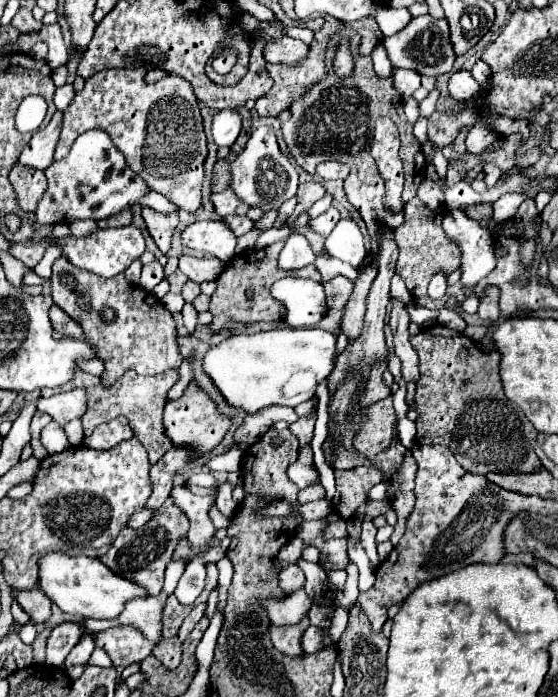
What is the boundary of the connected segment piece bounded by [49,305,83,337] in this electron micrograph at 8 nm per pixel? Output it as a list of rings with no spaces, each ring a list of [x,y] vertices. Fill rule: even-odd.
[[[53,305],[53,307],[49,309],[49,317],[51,317],[53,327],[55,327],[55,331],[57,331],[59,335],[79,337],[79,335],[83,333],[83,327],[81,327],[75,319],[71,319],[69,315],[65,315],[65,311],[59,311],[57,305]]]

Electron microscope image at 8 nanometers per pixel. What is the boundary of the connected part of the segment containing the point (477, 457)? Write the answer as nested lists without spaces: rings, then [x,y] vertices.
[[[445,327],[445,335],[432,335],[423,330],[415,337],[411,337],[413,349],[419,355],[421,377],[417,381],[415,391],[415,411],[417,411],[417,441],[423,445],[445,445],[453,451],[461,467],[473,475],[487,475],[487,473],[533,473],[541,469],[541,461],[535,455],[535,439],[537,429],[525,419],[521,407],[511,403],[505,397],[505,389],[499,377],[501,355],[497,351],[483,353],[479,345],[465,337],[459,331]]]

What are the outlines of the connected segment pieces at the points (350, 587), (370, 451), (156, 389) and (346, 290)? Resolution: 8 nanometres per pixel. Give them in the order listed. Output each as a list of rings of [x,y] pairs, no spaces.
[[[349,563],[345,571],[347,571],[347,583],[337,593],[335,607],[345,607],[347,611],[351,611],[351,607],[355,605],[355,599],[359,595],[359,589],[357,589],[357,565],[355,563]]]
[[[391,397],[373,403],[366,408],[366,413],[368,417],[353,437],[353,445],[359,452],[374,457],[389,447],[397,423],[397,413],[393,409]]]
[[[79,371],[73,377],[73,381],[69,381],[67,385],[63,385],[61,389],[57,387],[57,389],[49,389],[49,391],[51,391],[51,395],[55,395],[59,391],[69,391],[69,389],[75,389],[75,387],[85,387],[87,389],[87,401],[89,401],[89,409],[81,417],[85,437],[91,435],[97,425],[125,415],[129,419],[129,425],[133,427],[135,437],[147,449],[149,461],[157,463],[165,455],[165,451],[169,451],[173,447],[171,439],[165,435],[165,427],[161,425],[161,419],[163,419],[163,409],[165,409],[167,393],[177,383],[177,377],[179,377],[177,371],[167,371],[167,373],[161,373],[161,375],[153,375],[153,377],[141,377],[135,371],[127,371],[121,379],[117,379],[113,385],[107,387],[107,385],[101,383],[99,377]]]
[[[337,275],[325,283],[327,307],[331,307],[331,309],[343,309],[345,303],[349,301],[351,293],[353,293],[353,281],[343,275]]]

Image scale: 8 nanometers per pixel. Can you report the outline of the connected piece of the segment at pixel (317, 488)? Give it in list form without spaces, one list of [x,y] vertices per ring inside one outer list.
[[[321,483],[311,485],[311,487],[305,487],[303,491],[299,491],[299,501],[301,501],[301,503],[317,501],[317,499],[323,499],[323,497],[325,497],[325,487],[323,487]]]

